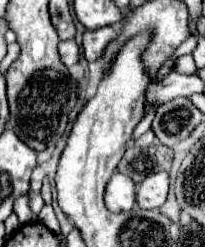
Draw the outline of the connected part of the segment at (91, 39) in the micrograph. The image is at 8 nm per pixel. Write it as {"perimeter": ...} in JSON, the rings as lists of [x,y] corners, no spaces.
{"perimeter":[[[104,26],[104,28],[98,28],[98,30],[86,30],[84,40],[82,40],[84,58],[88,62],[102,58],[108,42],[112,42],[116,36],[118,36],[118,28],[114,28],[114,26]]]}

